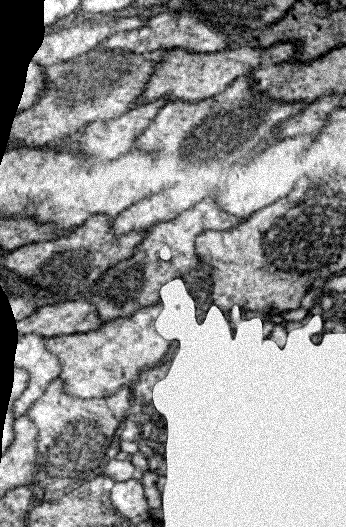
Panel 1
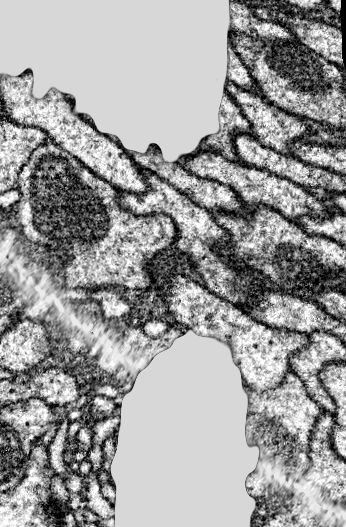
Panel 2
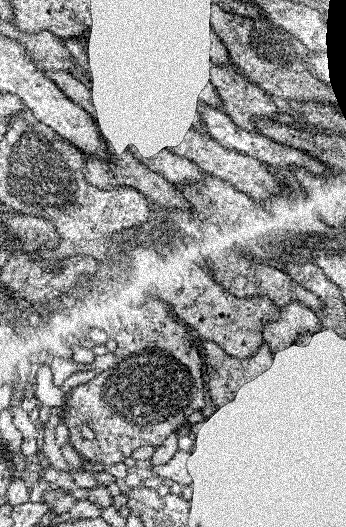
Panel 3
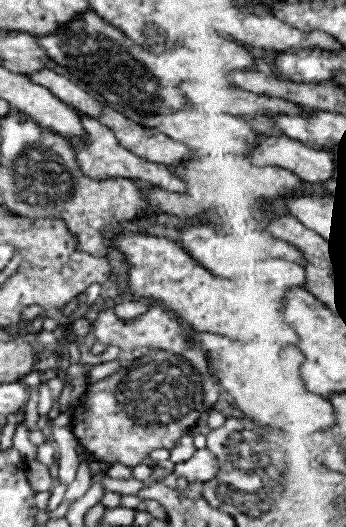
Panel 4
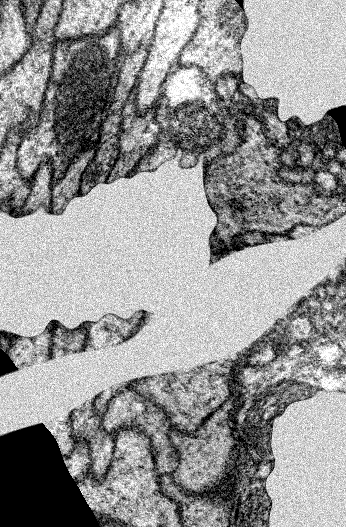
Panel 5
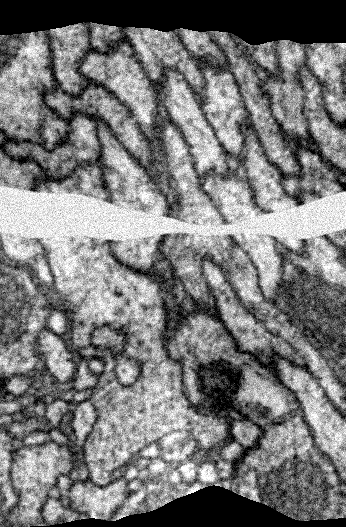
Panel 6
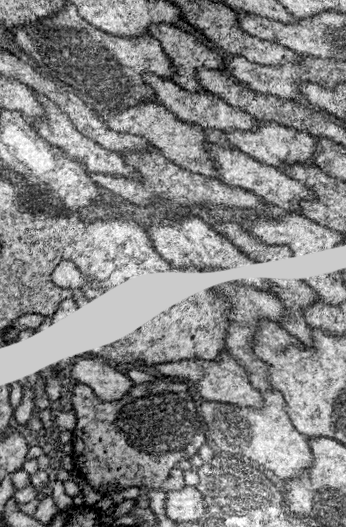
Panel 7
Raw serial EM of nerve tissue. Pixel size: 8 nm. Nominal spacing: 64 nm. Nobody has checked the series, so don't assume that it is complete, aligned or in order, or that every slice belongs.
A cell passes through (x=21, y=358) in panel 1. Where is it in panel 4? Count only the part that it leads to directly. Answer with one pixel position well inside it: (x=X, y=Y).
(x=273, y=279)

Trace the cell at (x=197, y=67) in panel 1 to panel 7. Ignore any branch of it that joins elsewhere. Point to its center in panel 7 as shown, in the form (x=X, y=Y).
(x=121, y=11)

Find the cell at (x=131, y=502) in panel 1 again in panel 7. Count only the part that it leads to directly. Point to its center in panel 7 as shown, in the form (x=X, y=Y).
(x=184, y=506)

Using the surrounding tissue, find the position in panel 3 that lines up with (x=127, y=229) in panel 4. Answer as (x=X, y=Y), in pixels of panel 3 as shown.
(x=119, y=234)

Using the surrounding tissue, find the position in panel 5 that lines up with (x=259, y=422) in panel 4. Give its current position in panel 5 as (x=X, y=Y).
(x=234, y=507)

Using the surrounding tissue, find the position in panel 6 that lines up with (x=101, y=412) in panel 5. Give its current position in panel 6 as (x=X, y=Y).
(x=85, y=113)

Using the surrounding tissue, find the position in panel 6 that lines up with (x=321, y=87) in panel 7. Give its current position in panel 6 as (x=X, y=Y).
(x=283, y=66)

